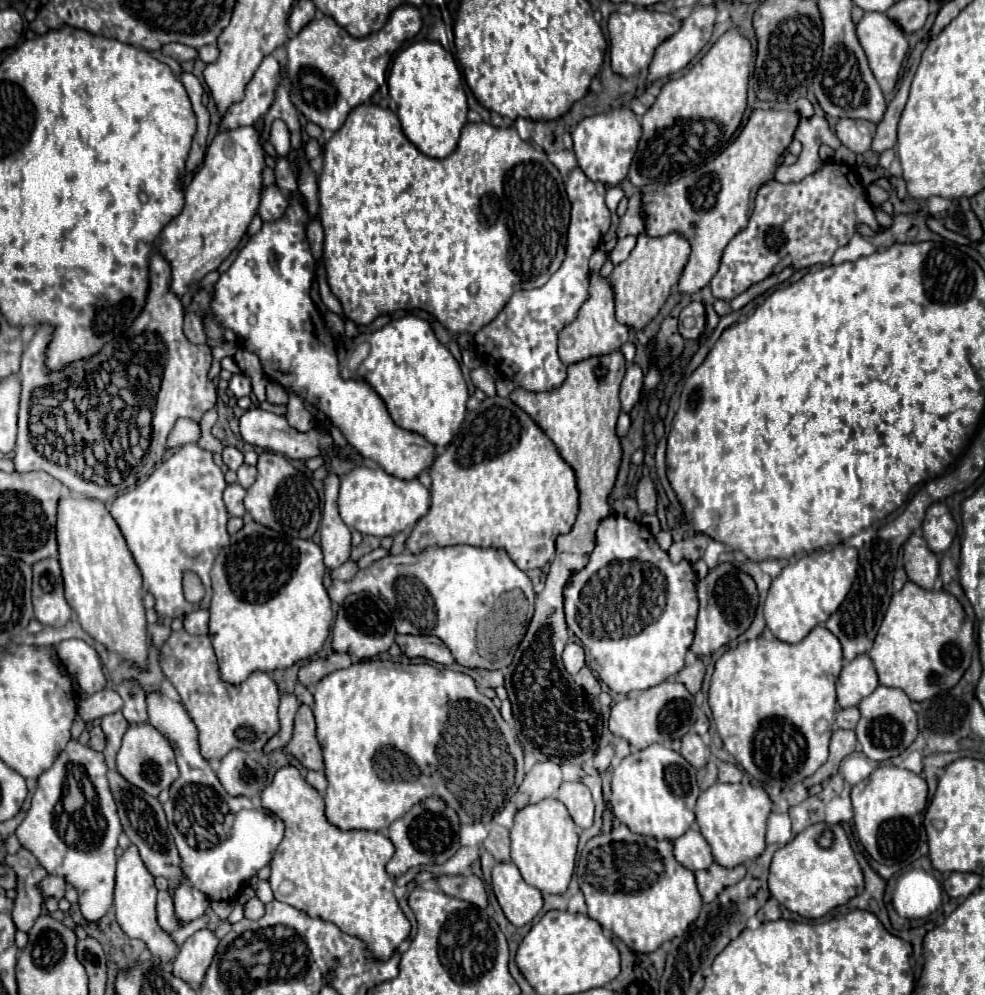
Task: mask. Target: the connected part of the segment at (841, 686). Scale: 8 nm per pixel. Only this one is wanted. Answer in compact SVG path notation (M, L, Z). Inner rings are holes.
M860 654L848 664L844 664L838 682L836 682L836 694L838 694L838 704L842 708L852 708L858 706L858 702L874 688L878 686L878 676L874 670L874 664L868 654Z

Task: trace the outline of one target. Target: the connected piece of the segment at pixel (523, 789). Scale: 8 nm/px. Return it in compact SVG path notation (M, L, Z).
M536 762L526 774L516 794L516 808L534 804L548 796L554 796L562 784L562 770L556 762Z

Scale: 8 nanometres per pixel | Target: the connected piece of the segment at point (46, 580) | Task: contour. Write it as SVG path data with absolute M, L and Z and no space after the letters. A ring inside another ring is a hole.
M58 558L38 560L34 568L32 604L34 616L44 626L64 626L72 618L72 608L64 598Z

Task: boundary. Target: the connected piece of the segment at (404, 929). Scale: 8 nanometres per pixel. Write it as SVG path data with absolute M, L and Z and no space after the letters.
M294 766L280 768L272 782L262 790L262 806L270 812L274 812L282 822L286 824L286 834L280 846L276 848L276 854L272 858L272 874L270 874L270 886L274 892L274 898L280 902L286 902L298 910L308 912L310 916L324 918L334 922L340 930L346 934L358 936L364 940L370 950L374 952L376 960L388 960L392 952L398 948L402 940L410 934L410 922L404 916L404 912L398 906L398 900L394 896L394 878L388 876L386 864L394 854L394 846L388 836L382 832L368 832L368 830L340 830L338 826L330 824L324 816L324 800L318 794L316 788L312 788Z

